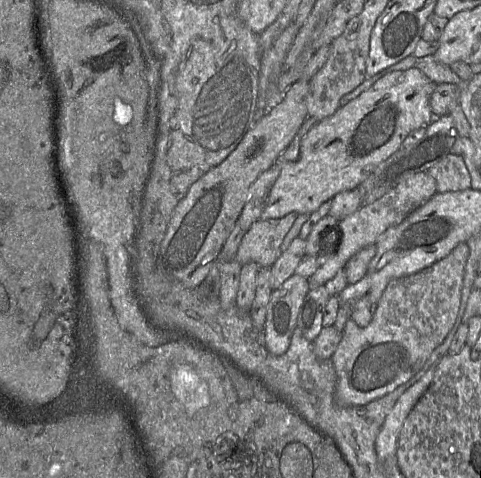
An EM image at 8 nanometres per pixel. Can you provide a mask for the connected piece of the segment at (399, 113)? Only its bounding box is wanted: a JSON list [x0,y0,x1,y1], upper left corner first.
[260,69,436,219]

